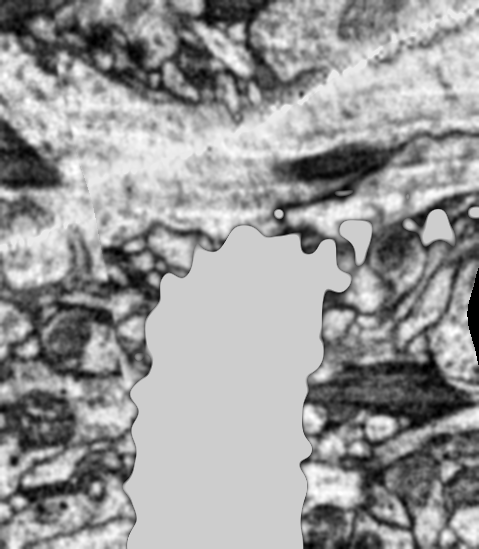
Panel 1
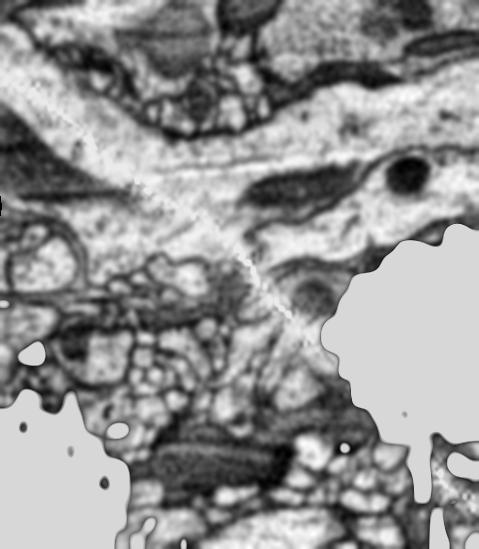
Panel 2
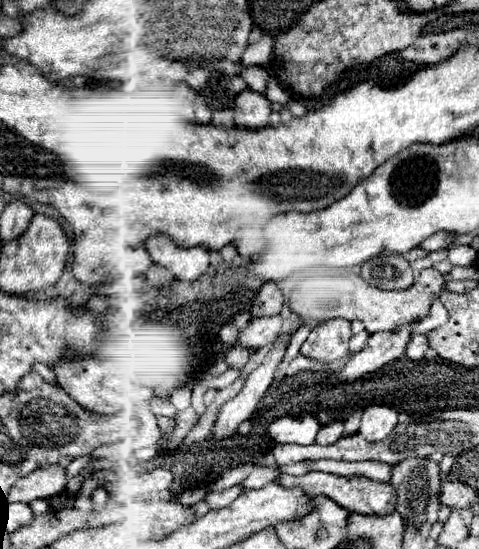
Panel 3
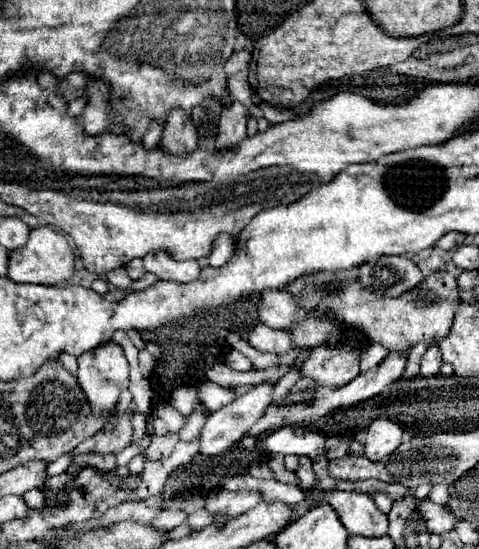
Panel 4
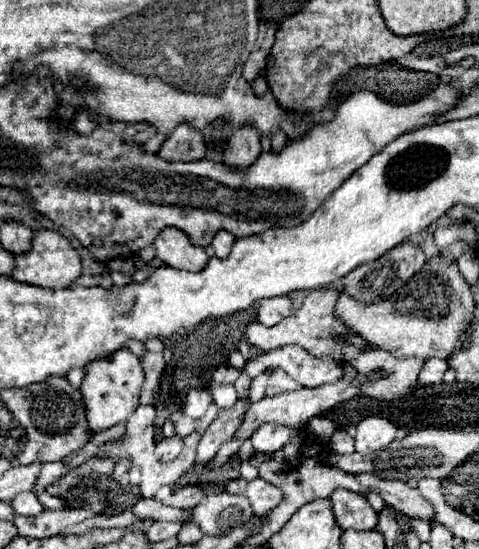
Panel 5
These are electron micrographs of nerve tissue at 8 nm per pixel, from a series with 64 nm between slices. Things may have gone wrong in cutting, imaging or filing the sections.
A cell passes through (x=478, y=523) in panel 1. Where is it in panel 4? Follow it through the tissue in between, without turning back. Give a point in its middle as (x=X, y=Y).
(x=439, y=520)

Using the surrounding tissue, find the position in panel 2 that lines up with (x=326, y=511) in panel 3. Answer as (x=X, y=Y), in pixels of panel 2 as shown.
(x=341, y=543)

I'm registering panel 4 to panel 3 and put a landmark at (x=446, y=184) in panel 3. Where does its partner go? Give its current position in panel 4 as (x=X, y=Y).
(x=453, y=187)

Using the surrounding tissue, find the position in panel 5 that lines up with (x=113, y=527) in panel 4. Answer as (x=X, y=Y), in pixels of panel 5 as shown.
(x=118, y=530)

